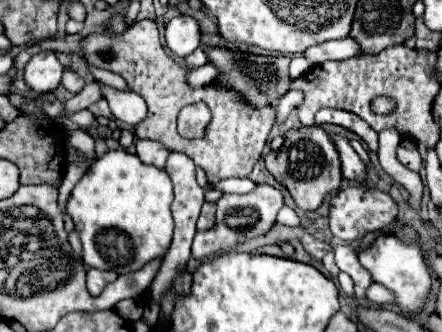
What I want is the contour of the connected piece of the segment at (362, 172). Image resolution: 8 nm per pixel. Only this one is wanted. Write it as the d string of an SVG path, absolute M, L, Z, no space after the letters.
M334 134L332 140L334 140L334 146L336 146L338 154L340 154L344 178L348 178L348 180L360 180L362 182L364 176L366 176L366 166L360 160L360 156L354 152L354 148L350 146L350 142L346 138Z

